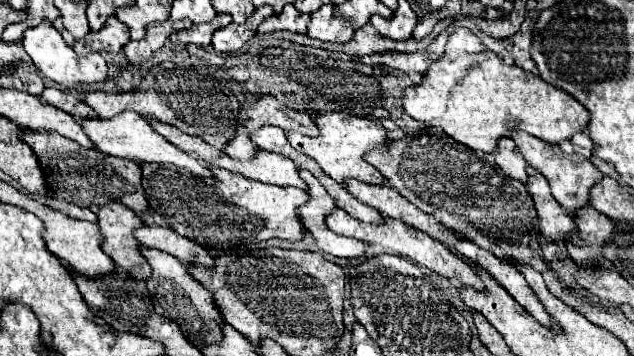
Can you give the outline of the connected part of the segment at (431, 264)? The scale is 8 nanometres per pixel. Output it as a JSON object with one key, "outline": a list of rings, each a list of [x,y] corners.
{"outline":[[[338,210],[338,212],[334,212],[332,216],[326,218],[326,224],[328,224],[328,228],[332,228],[332,230],[334,230],[336,234],[340,234],[340,236],[350,236],[350,238],[356,238],[356,240],[364,240],[366,244],[380,246],[380,248],[384,248],[384,250],[388,250],[388,252],[392,252],[392,254],[404,256],[404,258],[408,258],[408,260],[412,258],[416,264],[430,268],[432,272],[444,276],[446,280],[454,282],[454,284],[460,286],[460,288],[462,288],[462,286],[470,286],[470,288],[474,288],[474,290],[478,290],[478,292],[486,292],[486,288],[484,288],[484,284],[482,284],[482,278],[474,272],[474,268],[472,268],[466,260],[462,260],[460,256],[452,254],[446,246],[442,246],[440,242],[436,242],[436,240],[430,238],[428,234],[424,234],[424,232],[420,232],[420,230],[414,230],[414,228],[406,226],[404,222],[400,222],[400,220],[386,218],[384,224],[374,226],[374,224],[362,224],[360,220],[354,220],[350,214]]]}

